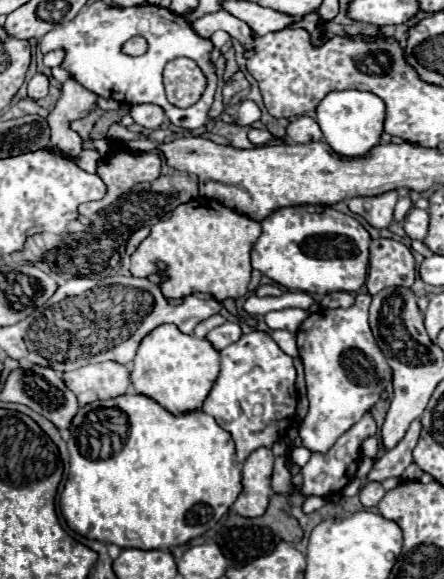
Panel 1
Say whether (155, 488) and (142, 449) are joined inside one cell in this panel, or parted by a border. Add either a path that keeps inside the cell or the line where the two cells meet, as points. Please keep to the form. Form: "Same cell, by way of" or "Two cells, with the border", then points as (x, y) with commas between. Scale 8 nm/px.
Same cell, by way of (155, 479)

